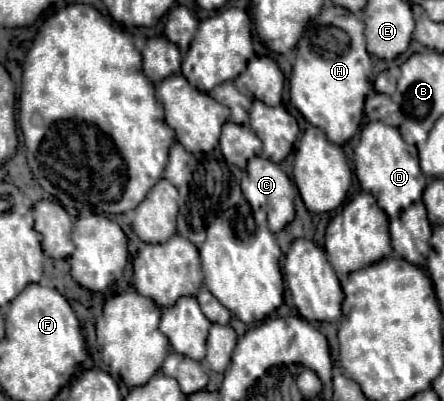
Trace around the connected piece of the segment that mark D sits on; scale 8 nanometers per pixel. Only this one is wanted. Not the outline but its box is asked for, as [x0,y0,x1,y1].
[354,121,428,219]

